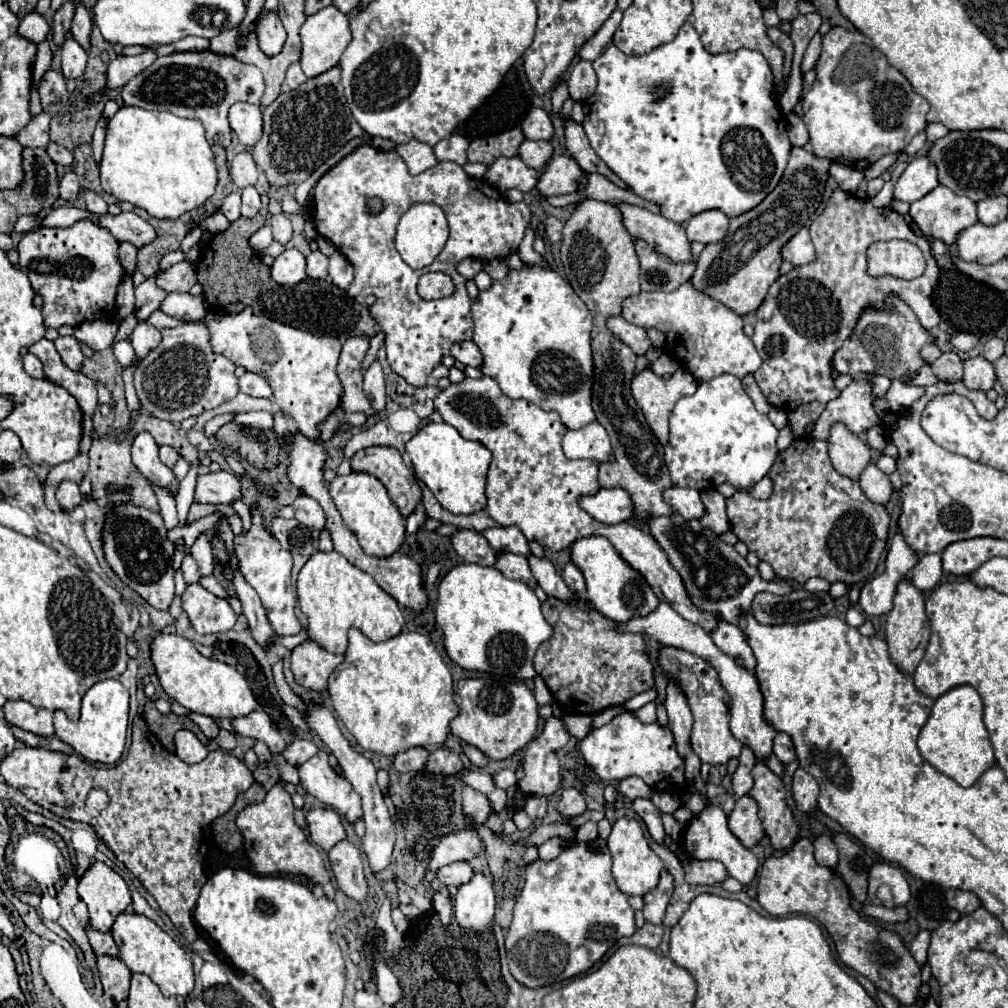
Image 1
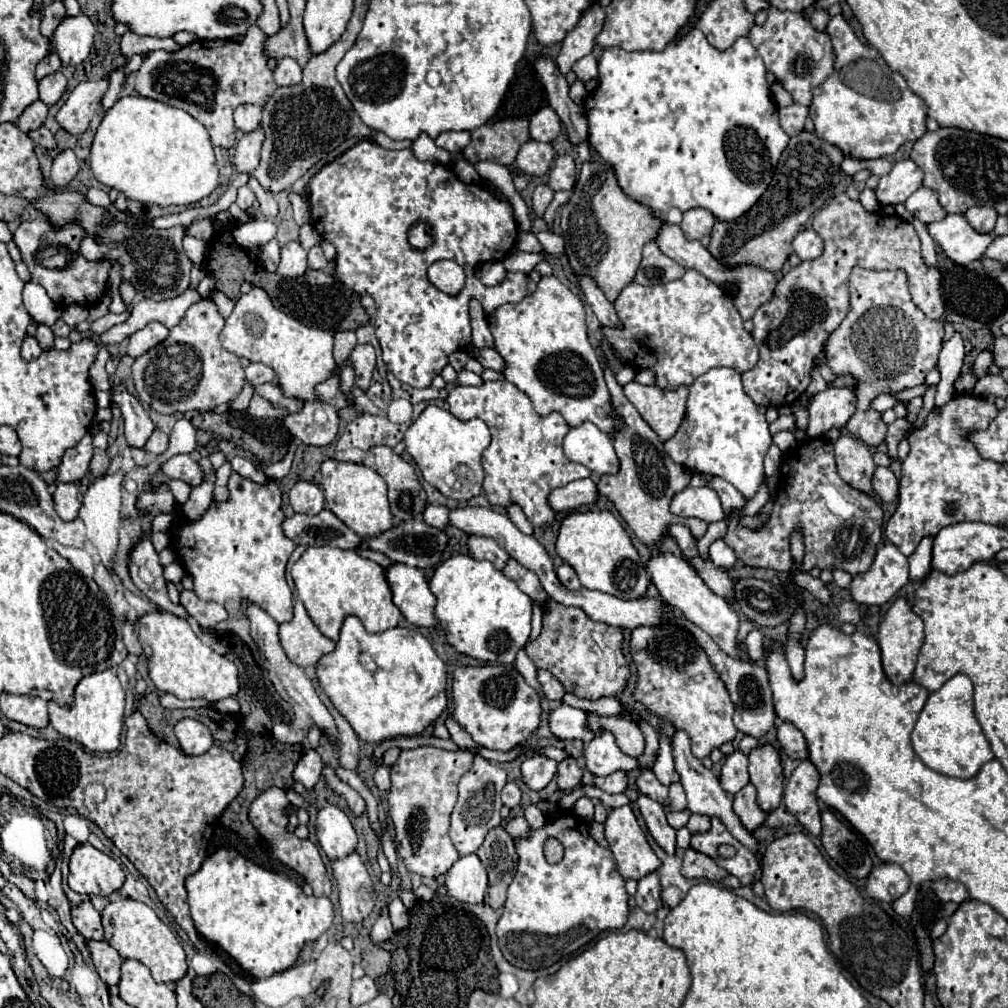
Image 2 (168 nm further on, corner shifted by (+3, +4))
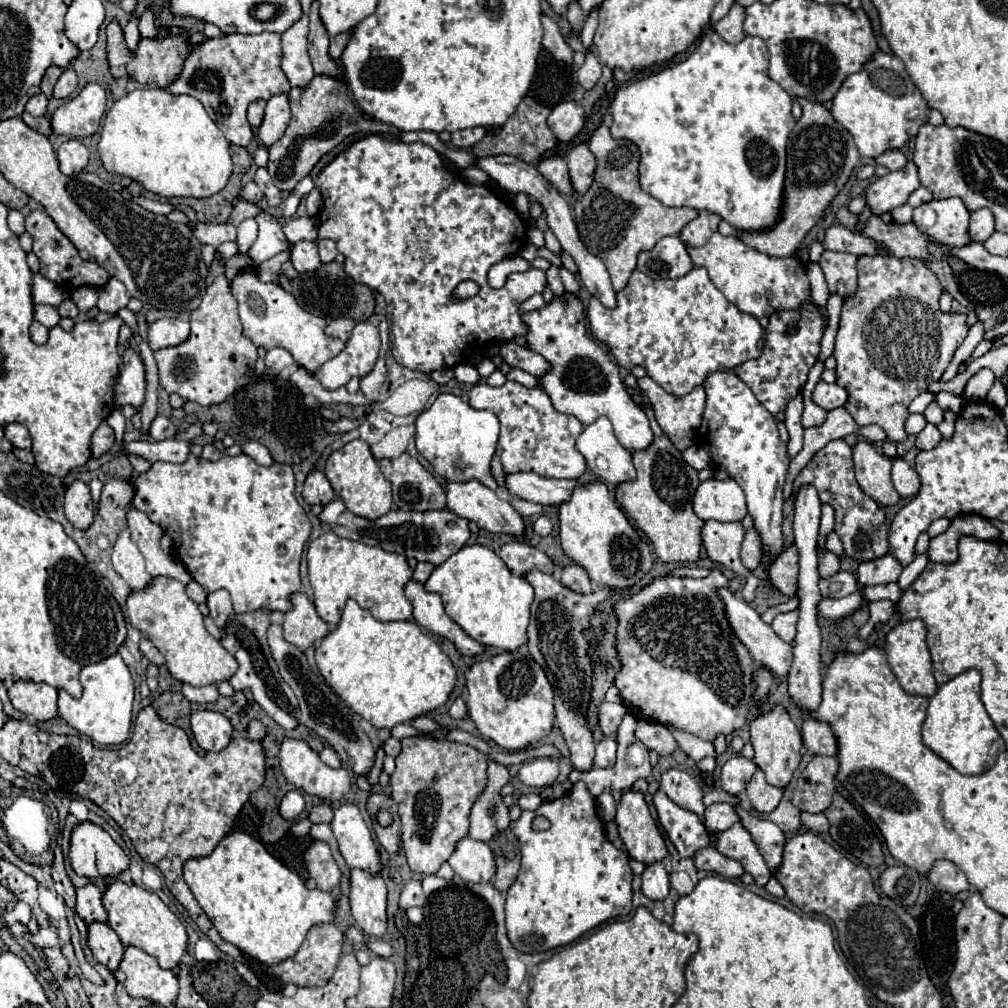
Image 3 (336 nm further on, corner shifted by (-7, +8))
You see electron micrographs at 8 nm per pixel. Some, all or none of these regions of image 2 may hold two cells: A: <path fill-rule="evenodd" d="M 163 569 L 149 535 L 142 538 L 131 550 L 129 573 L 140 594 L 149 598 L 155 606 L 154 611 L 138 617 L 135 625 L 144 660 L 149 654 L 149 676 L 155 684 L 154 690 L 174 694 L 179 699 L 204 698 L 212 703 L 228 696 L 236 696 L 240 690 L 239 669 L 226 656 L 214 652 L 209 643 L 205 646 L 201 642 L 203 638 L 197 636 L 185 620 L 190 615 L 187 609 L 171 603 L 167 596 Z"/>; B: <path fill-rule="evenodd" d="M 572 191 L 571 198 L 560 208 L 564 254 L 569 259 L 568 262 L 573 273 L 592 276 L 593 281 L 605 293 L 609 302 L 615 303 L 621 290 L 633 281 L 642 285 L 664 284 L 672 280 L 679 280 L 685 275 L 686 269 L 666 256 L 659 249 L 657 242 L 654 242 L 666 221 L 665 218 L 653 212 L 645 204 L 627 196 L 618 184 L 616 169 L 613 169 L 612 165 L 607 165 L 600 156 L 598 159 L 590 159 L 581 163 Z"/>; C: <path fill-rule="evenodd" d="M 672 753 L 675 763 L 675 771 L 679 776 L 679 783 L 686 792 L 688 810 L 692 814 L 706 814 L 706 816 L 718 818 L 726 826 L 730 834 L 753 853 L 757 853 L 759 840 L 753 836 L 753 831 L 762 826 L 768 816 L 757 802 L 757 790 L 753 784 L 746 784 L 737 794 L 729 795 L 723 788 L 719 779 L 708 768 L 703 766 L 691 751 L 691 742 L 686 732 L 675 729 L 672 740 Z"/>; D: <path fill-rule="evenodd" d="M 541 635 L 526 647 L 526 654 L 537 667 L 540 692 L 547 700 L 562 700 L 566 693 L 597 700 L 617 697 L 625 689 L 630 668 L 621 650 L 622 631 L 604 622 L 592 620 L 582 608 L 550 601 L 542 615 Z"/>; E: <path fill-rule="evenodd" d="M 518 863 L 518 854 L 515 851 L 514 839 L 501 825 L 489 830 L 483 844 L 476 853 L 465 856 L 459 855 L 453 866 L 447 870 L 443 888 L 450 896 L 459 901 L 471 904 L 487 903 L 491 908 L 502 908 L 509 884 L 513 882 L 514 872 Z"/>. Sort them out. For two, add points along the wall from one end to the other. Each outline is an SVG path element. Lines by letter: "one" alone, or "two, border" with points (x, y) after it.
A: two, border (155, 609), (159, 608), (170, 611), (184, 619)
B: two, border (653, 241), (649, 241), (642, 248), (634, 280)
C: two, border (734, 795), (732, 798), (732, 809), (740, 822), (751, 833)
D: two, border (538, 669), (548, 669), (560, 681), (566, 692)
E: two, border (476, 853), (487, 874), (487, 890), (484, 902)

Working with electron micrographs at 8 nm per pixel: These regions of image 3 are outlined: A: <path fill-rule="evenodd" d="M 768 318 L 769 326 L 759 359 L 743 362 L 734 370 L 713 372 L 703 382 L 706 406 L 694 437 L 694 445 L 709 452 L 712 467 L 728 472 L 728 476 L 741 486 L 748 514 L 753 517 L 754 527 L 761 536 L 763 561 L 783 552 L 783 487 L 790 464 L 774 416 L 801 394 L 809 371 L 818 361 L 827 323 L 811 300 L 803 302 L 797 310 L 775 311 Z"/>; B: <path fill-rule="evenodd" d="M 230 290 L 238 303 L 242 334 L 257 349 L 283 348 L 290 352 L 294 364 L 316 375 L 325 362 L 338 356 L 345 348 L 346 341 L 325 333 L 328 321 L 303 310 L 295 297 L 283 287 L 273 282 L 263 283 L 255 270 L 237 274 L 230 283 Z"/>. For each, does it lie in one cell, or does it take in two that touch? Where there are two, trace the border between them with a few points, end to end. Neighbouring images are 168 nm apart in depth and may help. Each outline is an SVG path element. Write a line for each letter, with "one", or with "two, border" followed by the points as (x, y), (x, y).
A: two, border (734, 370), (734, 373), (751, 390), (754, 396), (774, 415)
B: one

